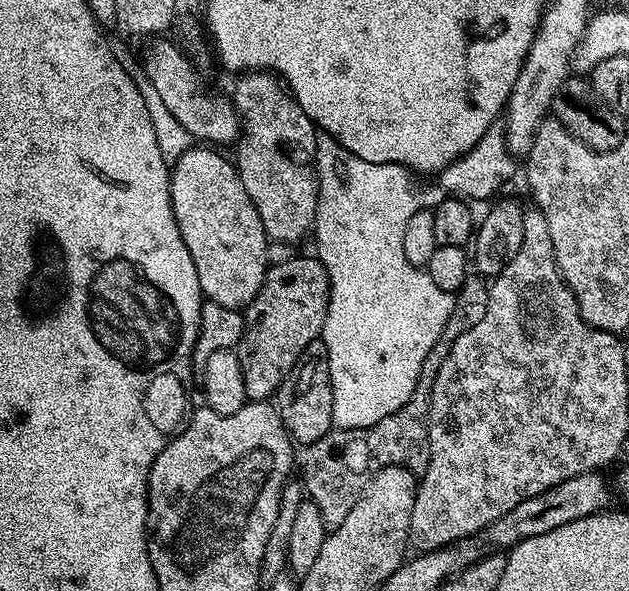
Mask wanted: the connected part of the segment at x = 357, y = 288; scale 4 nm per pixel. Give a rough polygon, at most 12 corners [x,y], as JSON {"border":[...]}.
{"border":[[319,131],[334,428],[412,398],[452,314],[404,258],[448,193]]}

